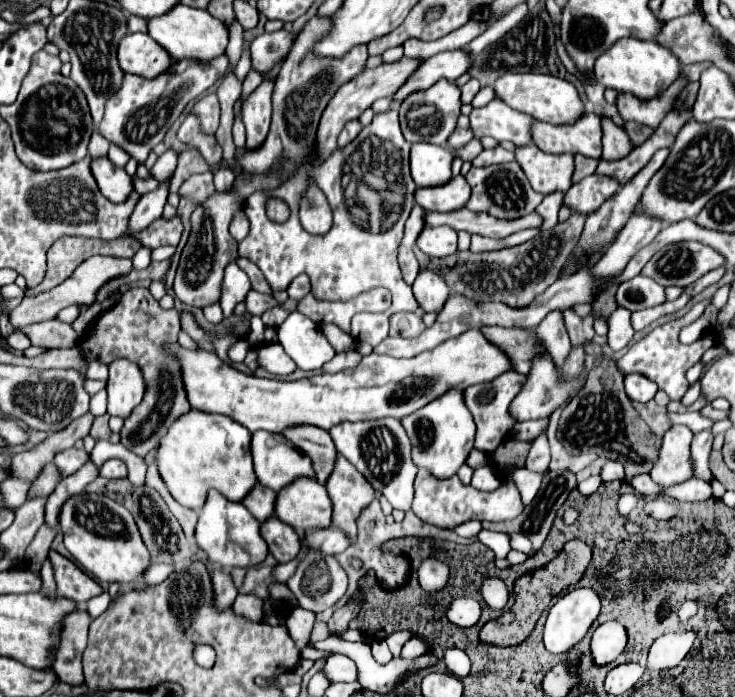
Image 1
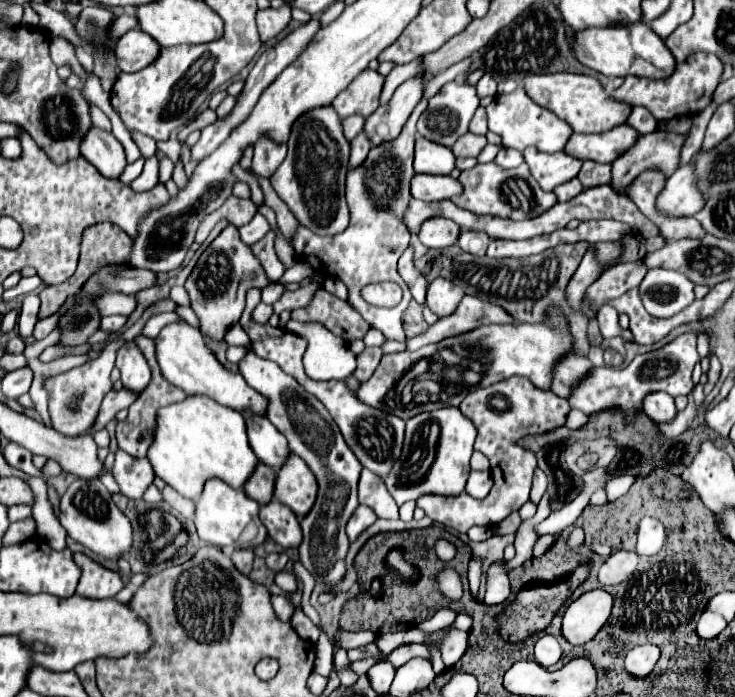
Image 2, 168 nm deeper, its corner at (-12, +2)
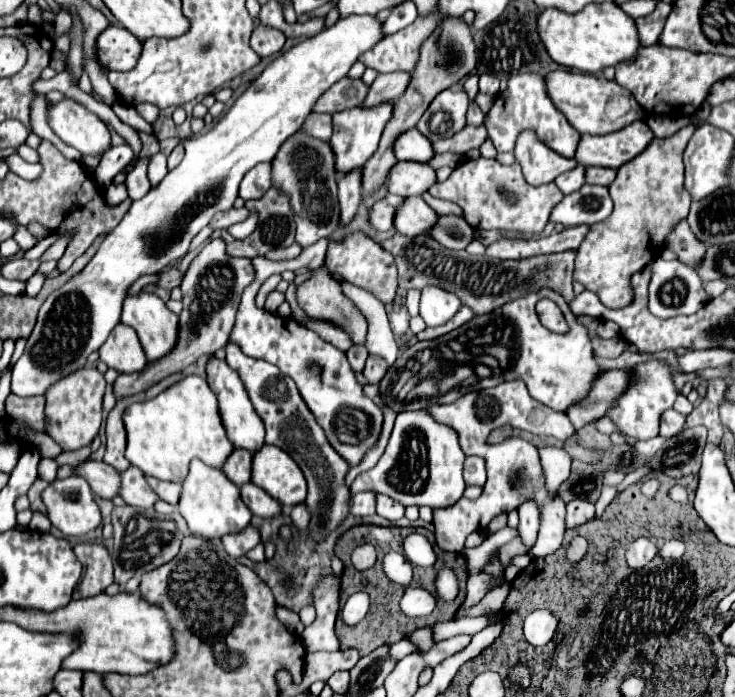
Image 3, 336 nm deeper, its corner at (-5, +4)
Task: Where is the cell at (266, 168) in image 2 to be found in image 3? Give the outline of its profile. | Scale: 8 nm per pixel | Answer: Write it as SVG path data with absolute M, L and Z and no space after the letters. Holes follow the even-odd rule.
M265 162L265 164L257 164L255 168L251 168L245 176L243 176L243 182L241 182L241 188L239 188L239 196L243 200L249 200L249 198L261 198L271 186L271 164Z

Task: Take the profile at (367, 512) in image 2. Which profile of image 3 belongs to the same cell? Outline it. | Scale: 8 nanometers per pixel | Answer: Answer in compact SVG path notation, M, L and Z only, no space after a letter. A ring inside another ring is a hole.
M361 492L355 494L351 500L351 510L353 516L371 516L375 514L375 494L373 492Z

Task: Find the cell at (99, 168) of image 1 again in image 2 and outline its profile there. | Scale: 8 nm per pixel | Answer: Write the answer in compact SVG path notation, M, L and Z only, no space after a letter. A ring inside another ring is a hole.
M90 126L80 142L80 154L94 164L106 178L118 178L126 166L126 156L122 144L112 132L98 126Z

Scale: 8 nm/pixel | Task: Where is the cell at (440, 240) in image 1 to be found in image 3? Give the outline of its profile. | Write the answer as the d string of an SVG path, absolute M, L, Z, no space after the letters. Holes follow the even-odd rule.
M421 196L405 198L395 214L395 228L403 236L429 234L429 228L433 228L433 224L437 224L437 212Z

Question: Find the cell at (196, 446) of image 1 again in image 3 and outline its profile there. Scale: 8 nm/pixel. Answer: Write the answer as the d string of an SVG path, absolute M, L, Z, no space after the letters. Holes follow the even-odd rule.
M185 376L181 382L173 384L153 400L131 404L123 414L123 422L127 428L127 452L125 452L127 460L135 464L139 470L143 470L143 474L155 476L165 482L183 482L185 476L189 474L189 464L193 458L199 458L205 464L223 470L229 452L233 452L235 448L227 438L227 430L219 414L217 396L211 392L207 380L199 376Z

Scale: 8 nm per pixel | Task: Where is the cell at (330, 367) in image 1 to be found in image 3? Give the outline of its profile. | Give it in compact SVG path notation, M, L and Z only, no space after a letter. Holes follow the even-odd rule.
M369 356L363 368L363 376L367 378L369 384L379 384L379 380L385 376L387 372L387 362L379 356Z

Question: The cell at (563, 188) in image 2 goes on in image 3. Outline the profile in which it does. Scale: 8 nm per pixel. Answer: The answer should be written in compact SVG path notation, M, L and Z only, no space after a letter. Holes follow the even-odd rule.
M577 164L573 170L569 170L569 172L561 174L561 176L557 176L557 178L555 178L555 184L557 184L557 188L559 188L563 194L577 192L577 190L585 184L583 174L585 174L585 166Z

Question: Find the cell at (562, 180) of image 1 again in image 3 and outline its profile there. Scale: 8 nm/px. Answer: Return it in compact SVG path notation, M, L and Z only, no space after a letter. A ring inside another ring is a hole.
M521 132L515 144L515 158L523 168L523 176L529 184L541 186L553 182L561 172L569 172L577 162L573 158L563 158L551 148L547 148L541 140L537 140L535 132Z

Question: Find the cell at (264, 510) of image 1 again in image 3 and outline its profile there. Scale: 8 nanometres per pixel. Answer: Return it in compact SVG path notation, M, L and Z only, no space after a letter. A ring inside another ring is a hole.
M233 450L233 454L229 456L229 460L223 466L223 472L227 474L227 478L241 486L241 484L249 484L251 482L251 466L253 466L253 456L247 450Z

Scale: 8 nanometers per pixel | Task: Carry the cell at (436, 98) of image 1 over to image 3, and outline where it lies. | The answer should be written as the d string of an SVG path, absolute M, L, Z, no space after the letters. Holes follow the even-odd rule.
M453 86L437 94L431 106L425 110L417 122L417 130L423 132L431 142L441 138L451 138L465 128L465 112L469 106L469 96L463 88Z

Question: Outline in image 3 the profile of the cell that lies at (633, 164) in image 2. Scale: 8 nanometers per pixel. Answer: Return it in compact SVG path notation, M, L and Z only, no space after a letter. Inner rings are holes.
M689 124L681 128L681 132L675 132L675 136L669 136L669 140L653 138L641 156L629 160L629 164L623 164L617 170L613 184L609 184L615 208L607 220L591 226L577 250L573 280L595 292L609 308L631 304L633 292L629 278L663 252L665 236L689 212L691 198L683 188L683 150L693 132L695 126Z

